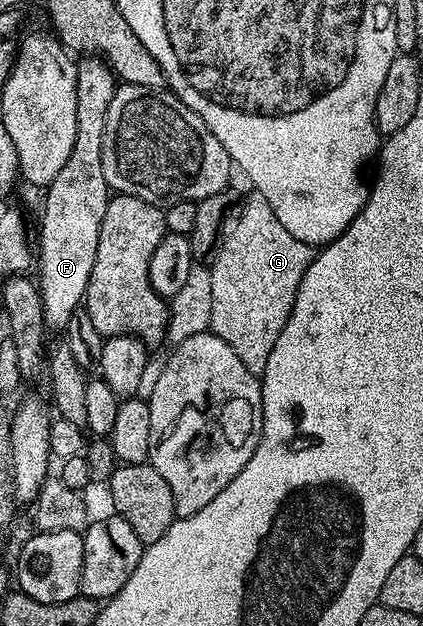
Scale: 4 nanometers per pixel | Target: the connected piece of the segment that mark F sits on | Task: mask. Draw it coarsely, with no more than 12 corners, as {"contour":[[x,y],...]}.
{"contour":[[102,59],[77,65],[77,139],[46,186],[37,284],[48,330],[87,296],[109,190]]}

